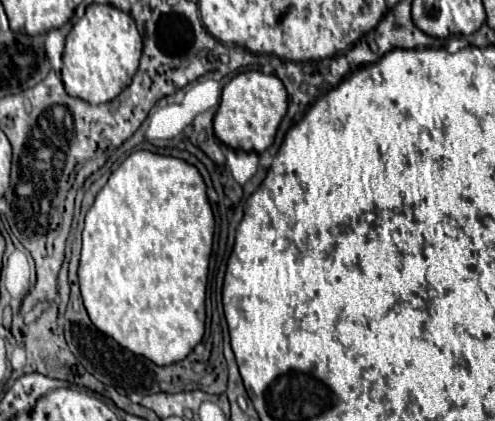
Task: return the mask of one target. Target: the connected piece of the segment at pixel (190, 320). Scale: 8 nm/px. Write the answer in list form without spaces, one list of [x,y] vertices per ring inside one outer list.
[[[137,150],[109,176],[85,216],[78,268],[83,304],[91,322],[119,346],[145,356],[157,366],[183,360],[205,332],[205,290],[215,218],[199,170],[173,156]]]

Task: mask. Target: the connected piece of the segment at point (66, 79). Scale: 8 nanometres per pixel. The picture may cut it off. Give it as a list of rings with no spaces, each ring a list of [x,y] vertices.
[[[91,4],[85,16],[71,28],[63,52],[63,84],[69,96],[77,96],[89,104],[113,100],[131,84],[141,58],[141,36],[131,14],[113,8],[111,4]]]

